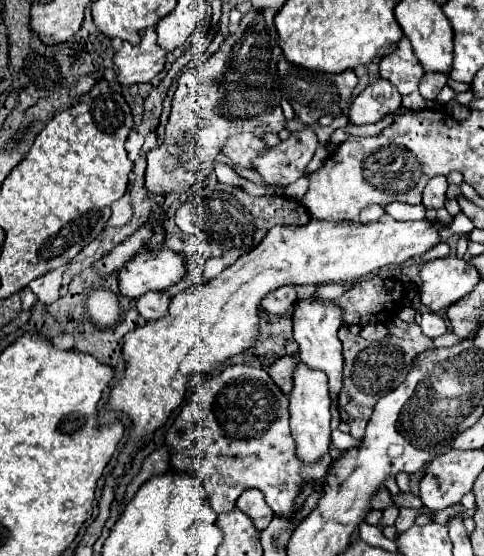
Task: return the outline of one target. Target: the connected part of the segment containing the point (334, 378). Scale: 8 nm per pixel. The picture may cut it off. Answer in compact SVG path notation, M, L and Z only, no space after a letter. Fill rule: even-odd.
M315 294L307 298L297 298L293 304L293 338L299 344L299 360L307 362L307 366L323 370L329 376L329 390L331 396L337 396L341 390L341 372L343 372L343 354L341 342L337 338L339 328L343 322L343 308L335 300L323 300Z

